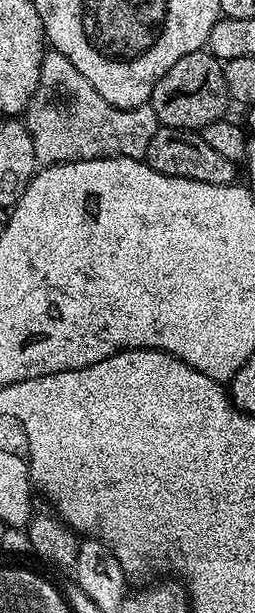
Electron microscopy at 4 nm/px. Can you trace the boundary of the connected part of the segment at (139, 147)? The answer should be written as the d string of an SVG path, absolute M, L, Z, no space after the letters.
M52 49L41 60L41 76L26 108L25 121L29 136L33 136L36 163L43 166L98 158L143 160L147 157L149 140L153 140L160 128L150 104L128 110L109 104L61 52Z

